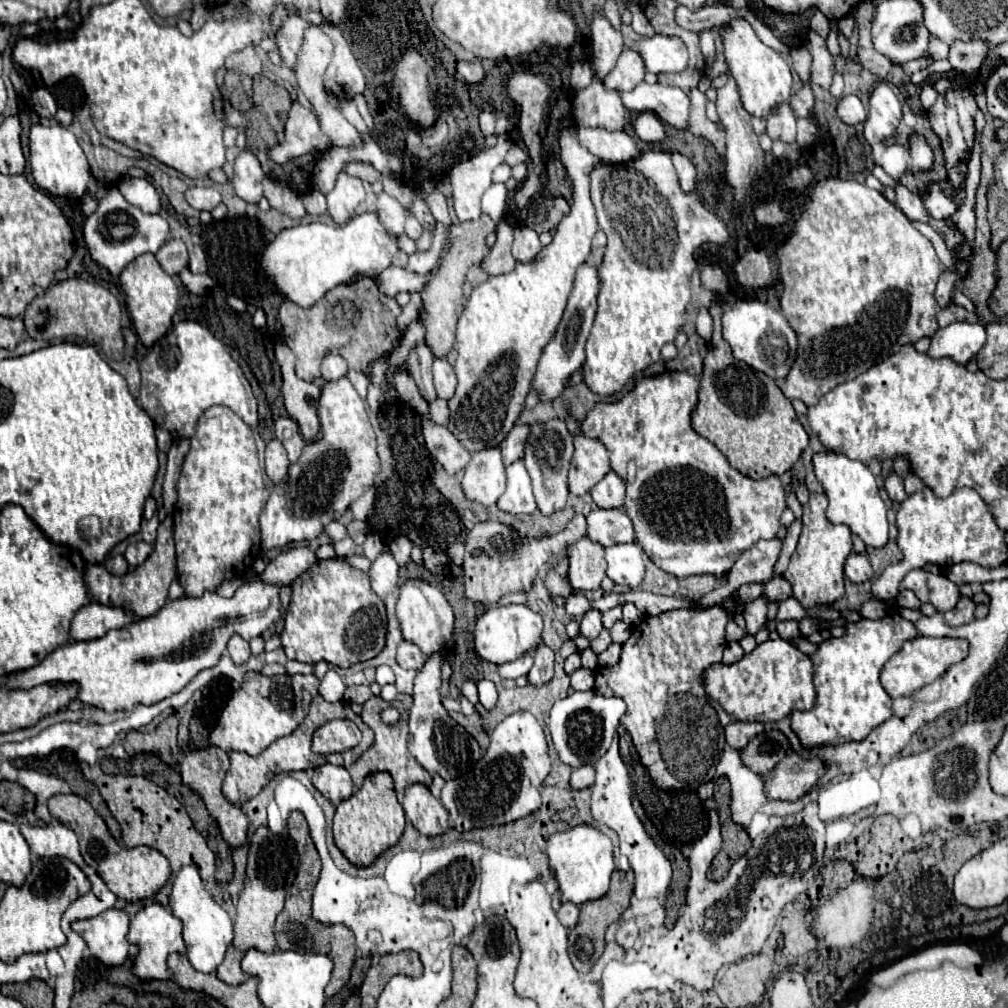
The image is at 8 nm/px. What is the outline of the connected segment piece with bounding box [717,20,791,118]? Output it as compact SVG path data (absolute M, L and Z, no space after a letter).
M733 20L727 28L717 30L725 38L725 60L731 76L737 80L743 108L757 118L771 116L775 108L787 102L791 96L791 72L787 62L773 48L761 42L745 20Z

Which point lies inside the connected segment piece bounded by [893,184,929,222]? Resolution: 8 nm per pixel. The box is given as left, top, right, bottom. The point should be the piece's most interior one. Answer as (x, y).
(910, 204)

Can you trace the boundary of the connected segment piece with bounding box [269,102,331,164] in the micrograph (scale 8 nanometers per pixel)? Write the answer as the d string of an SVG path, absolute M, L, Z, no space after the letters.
M295 102L285 124L285 140L271 148L269 156L277 164L285 164L291 158L317 152L321 154L327 148L331 148L331 140L321 130L319 116Z

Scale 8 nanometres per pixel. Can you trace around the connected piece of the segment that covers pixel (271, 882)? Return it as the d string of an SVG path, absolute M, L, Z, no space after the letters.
M261 826L249 846L249 864L247 864L247 878L245 888L237 902L237 918L235 918L235 938L233 944L217 968L217 978L225 980L225 984L243 984L245 974L239 966L241 958L249 948L257 948L259 952L273 952L275 950L275 938L273 938L273 926L277 914L283 910L285 894L287 894L287 880L295 878L295 852L291 842L283 834L271 834L269 828Z

